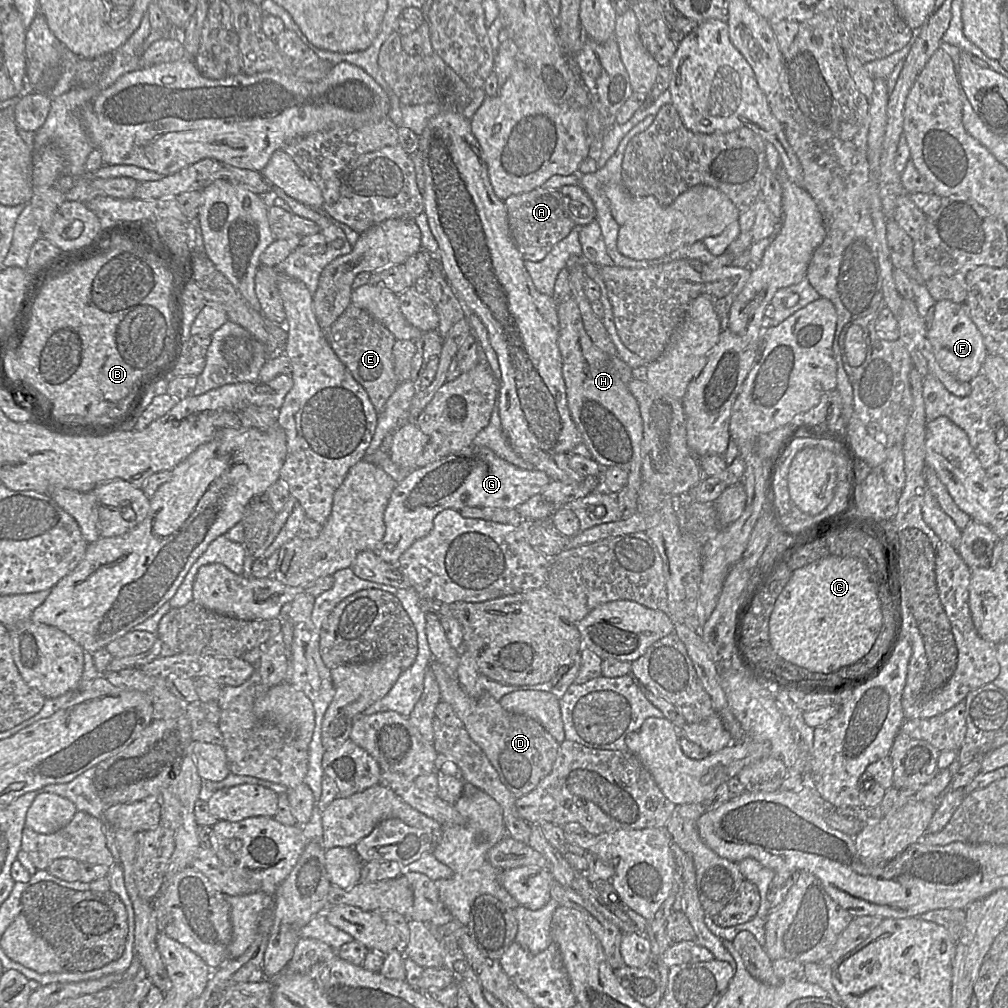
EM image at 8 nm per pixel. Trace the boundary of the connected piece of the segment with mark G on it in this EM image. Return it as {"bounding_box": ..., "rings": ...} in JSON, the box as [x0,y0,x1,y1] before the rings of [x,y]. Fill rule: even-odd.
{"bounding_box":[375,445,551,564],"rings":[[[469,445],[459,452],[445,456],[426,466],[414,468],[399,482],[391,493],[384,512],[385,535],[375,551],[384,561],[396,564],[399,557],[418,539],[433,528],[435,516],[444,509],[460,510],[464,507],[516,508],[532,496],[541,493],[551,482],[549,476],[536,469],[523,469],[497,456],[491,449]]]}

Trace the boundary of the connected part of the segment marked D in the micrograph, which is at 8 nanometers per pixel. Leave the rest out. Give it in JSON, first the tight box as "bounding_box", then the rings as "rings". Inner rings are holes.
{"bounding_box":[429,661,560,799],"rings":[[[432,661],[429,668],[439,685],[441,701],[452,706],[472,740],[480,746],[496,769],[501,782],[516,799],[530,793],[552,771],[560,743],[538,721],[505,710],[487,691],[479,698],[471,697],[461,687],[457,678],[449,675],[440,663]]]}

